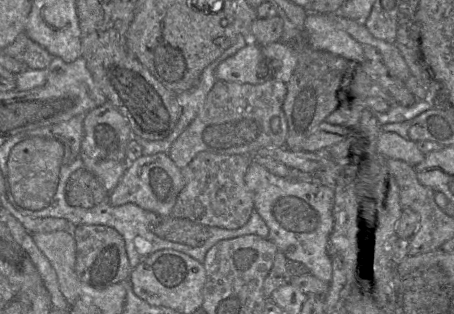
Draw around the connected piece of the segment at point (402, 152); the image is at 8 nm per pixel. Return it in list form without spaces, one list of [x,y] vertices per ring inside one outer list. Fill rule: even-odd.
[[[394,132],[379,134],[375,141],[375,155],[385,159],[402,160],[413,167],[425,158],[425,154],[418,149],[415,141],[404,139]]]

